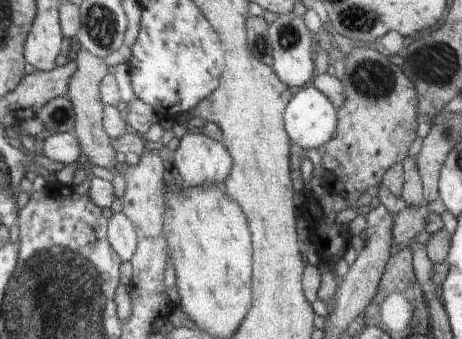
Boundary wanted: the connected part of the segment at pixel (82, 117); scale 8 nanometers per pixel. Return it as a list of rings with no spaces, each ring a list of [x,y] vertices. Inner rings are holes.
[[[86,48],[76,49],[76,72],[69,80],[69,91],[67,97],[75,110],[75,135],[77,136],[83,159],[92,162],[94,166],[106,168],[115,172],[116,158],[110,144],[110,137],[104,127],[104,102],[100,94],[101,82],[106,74],[104,62],[96,54],[90,54]]]

